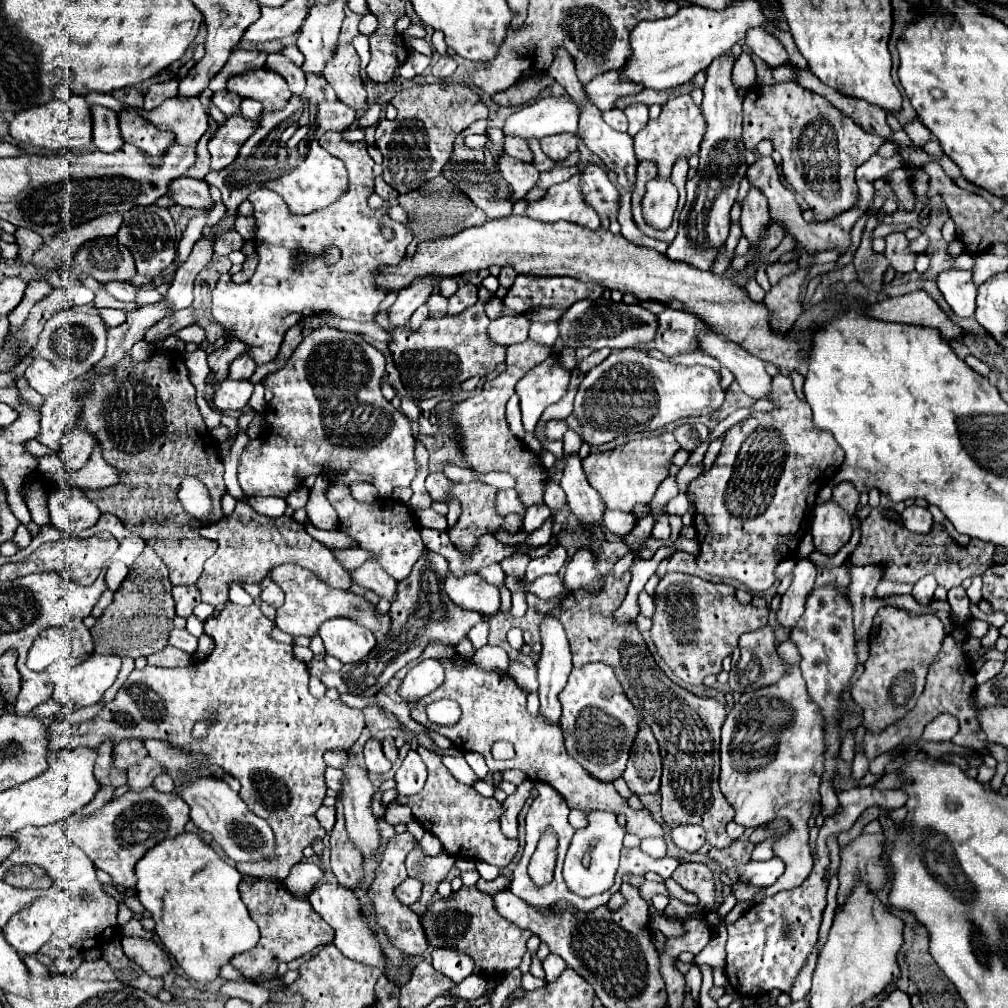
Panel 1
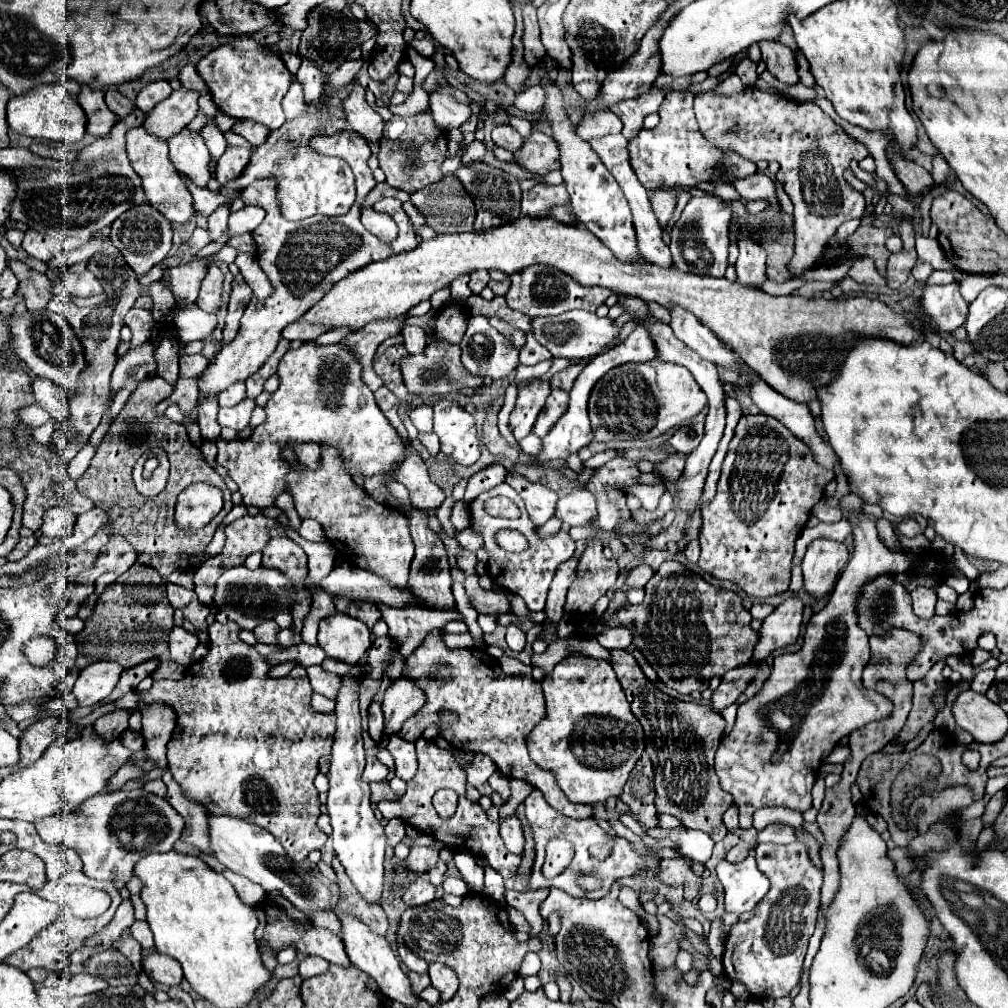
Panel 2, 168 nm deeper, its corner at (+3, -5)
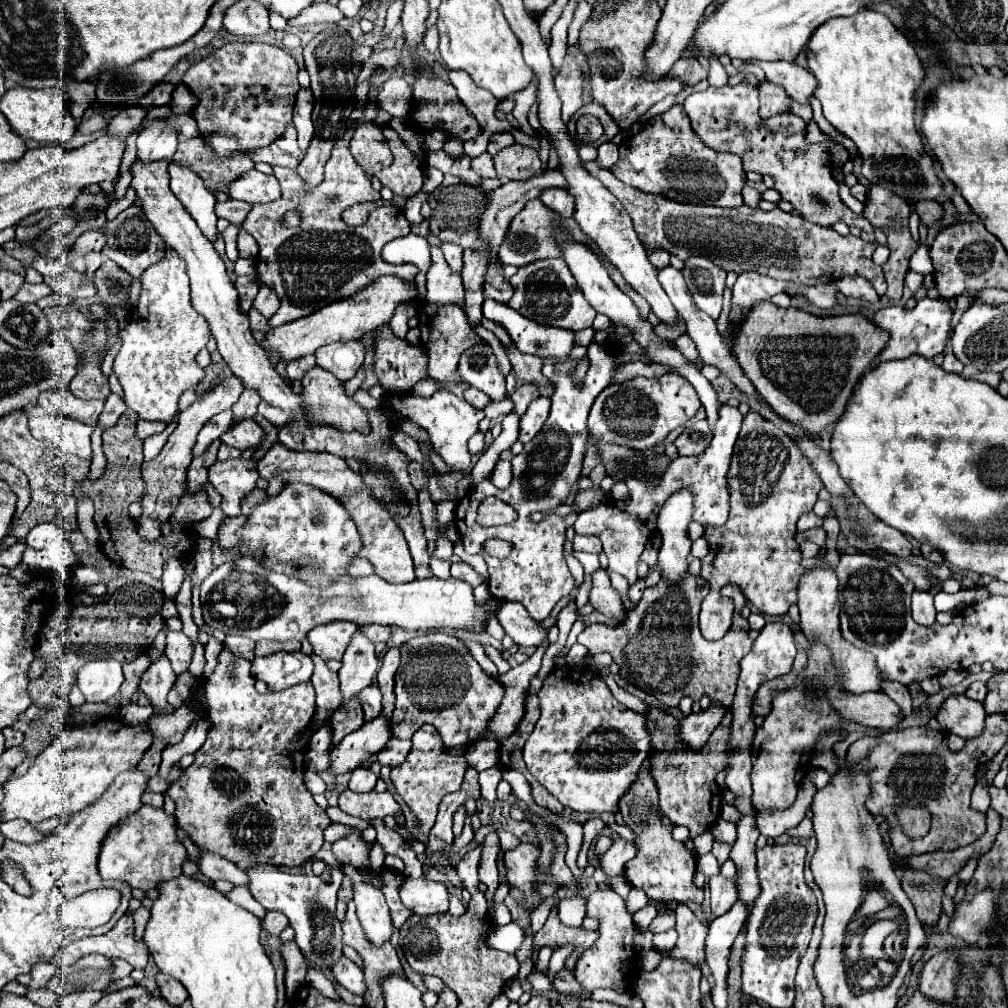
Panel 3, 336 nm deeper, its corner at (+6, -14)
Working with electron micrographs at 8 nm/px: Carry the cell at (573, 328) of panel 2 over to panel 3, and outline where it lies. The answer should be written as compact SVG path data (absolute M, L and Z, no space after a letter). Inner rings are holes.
M485 300L483 316L491 322L501 324L509 332L513 346L525 354L535 354L541 358L549 358L549 356L563 358L573 348L575 334L571 330L559 330L553 326L537 324L537 322L517 314L507 304Z

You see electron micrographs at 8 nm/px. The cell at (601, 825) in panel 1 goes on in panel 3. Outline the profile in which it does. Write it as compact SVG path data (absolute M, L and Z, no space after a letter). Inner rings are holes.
M618 838L611 847L601 856L599 865L604 872L610 876L618 876L624 868L624 865L631 858L635 857L635 848Z

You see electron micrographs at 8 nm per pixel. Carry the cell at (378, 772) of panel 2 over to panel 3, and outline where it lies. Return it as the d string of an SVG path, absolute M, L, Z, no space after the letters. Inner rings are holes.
M361 766L361 768L353 770L351 780L349 780L349 790L353 790L353 792L371 792L375 782L377 782L377 776L369 768Z

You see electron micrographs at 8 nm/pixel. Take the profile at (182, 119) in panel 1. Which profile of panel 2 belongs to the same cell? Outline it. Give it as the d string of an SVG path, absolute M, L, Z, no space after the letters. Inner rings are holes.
M184 127L172 141L168 141L170 147L170 161L174 163L176 171L188 175L190 181L194 181L200 187L208 185L210 171L208 171L208 161L210 161L210 151L198 131L190 131Z

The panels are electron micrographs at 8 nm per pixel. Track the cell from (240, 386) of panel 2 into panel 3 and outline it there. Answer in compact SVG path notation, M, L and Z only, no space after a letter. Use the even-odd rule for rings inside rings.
M225 410L225 412L221 412L221 414L213 416L213 418L203 426L203 430L201 430L199 436L197 436L197 442L195 442L195 446L193 446L193 458L195 458L197 454L203 454L203 452L209 448L209 442L217 440L229 426L231 426L231 410Z

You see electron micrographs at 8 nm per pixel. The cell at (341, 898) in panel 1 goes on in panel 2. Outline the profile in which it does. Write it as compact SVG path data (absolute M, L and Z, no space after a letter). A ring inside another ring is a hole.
M342 913L338 917L338 921L340 921L340 927L342 927L342 943L346 947L346 955L350 959L350 965L354 965L354 967L362 969L364 973L368 973L378 983L378 989L386 997L390 997L392 1001L400 1001L406 1007L414 1005L416 995L410 991L410 981L404 975L404 971L400 969L400 961L392 953L388 941L382 935L376 935L366 923L362 923L358 917L354 917L350 913Z

